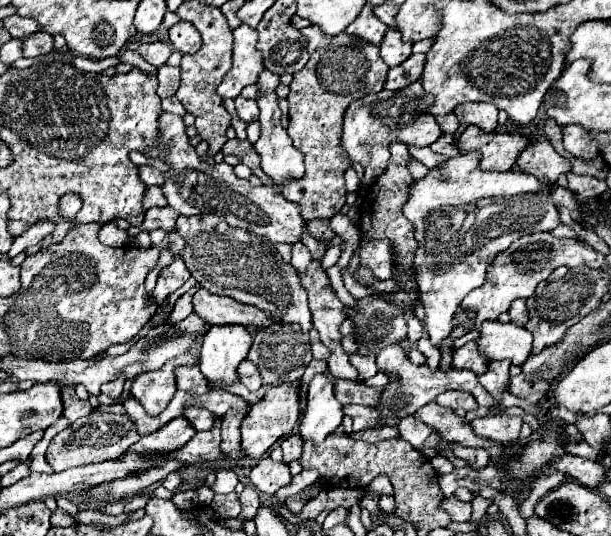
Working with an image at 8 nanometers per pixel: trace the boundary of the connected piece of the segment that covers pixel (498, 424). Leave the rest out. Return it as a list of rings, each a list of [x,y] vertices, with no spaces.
[[[488,416],[488,418],[478,418],[474,422],[470,422],[474,432],[478,436],[484,436],[488,440],[496,440],[496,442],[516,442],[520,428],[522,428],[522,418],[520,416]]]

